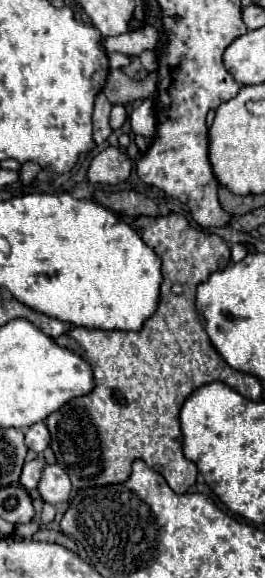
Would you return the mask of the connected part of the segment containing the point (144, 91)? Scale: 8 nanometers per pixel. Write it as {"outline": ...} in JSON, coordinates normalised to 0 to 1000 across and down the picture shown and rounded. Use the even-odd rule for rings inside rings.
{"outline":[[[415,119],[408,140],[392,147],[392,164],[415,178],[483,182],[513,171],[585,171],[596,157],[596,130],[589,123],[558,128],[543,140],[506,140],[483,130],[468,130],[453,119]]]}

